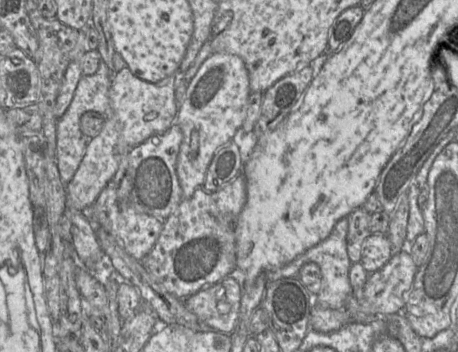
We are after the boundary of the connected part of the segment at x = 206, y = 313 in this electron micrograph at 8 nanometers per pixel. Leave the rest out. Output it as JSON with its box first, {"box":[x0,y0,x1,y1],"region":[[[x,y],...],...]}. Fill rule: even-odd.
{"box":[183,275,243,333],"region":[[[230,275],[217,283],[203,287],[197,293],[183,300],[186,307],[197,316],[199,323],[206,323],[207,327],[215,329],[220,333],[232,333],[235,329],[243,287],[240,279]]]}

